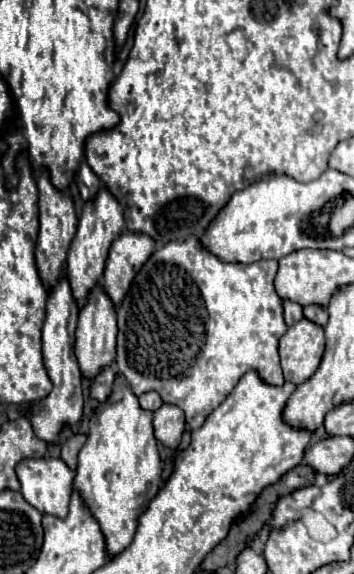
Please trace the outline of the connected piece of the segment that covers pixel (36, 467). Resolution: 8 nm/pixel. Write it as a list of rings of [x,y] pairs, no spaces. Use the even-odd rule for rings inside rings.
[[[27,458],[17,464],[17,476],[21,482],[21,494],[33,508],[37,508],[41,514],[51,514],[57,518],[67,516],[75,472],[61,458],[49,458],[49,460],[47,458],[39,458],[39,460]]]

